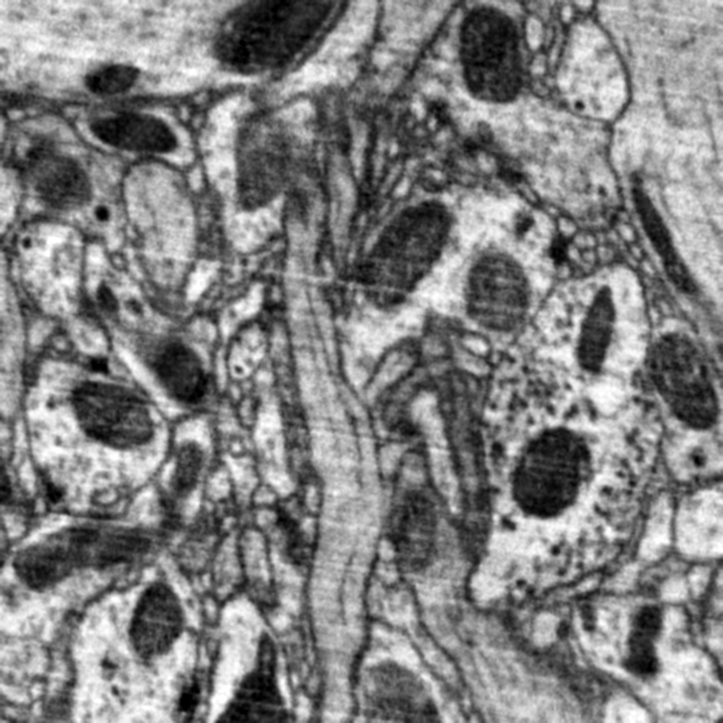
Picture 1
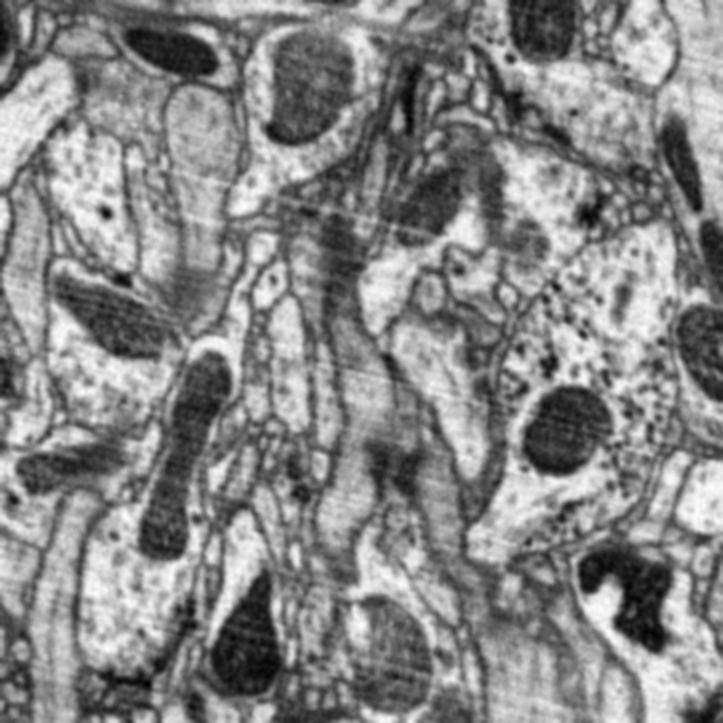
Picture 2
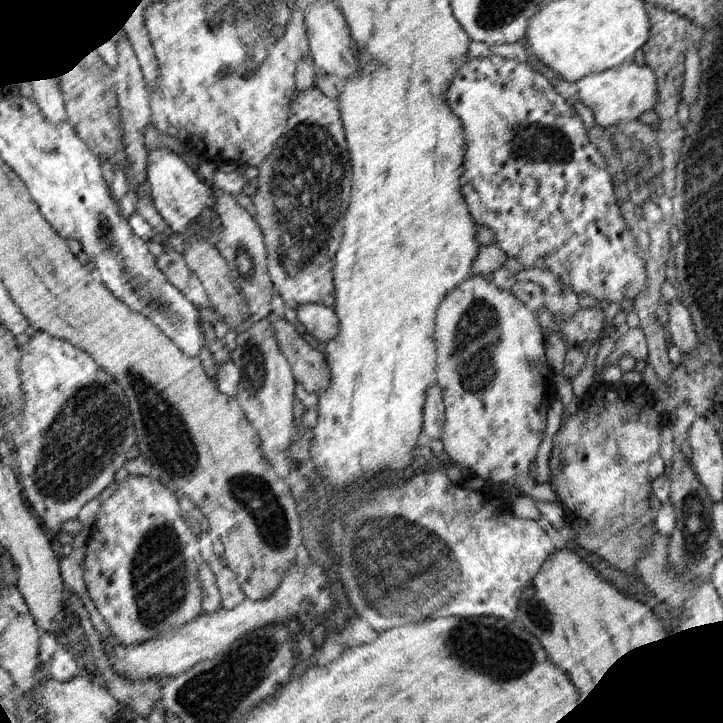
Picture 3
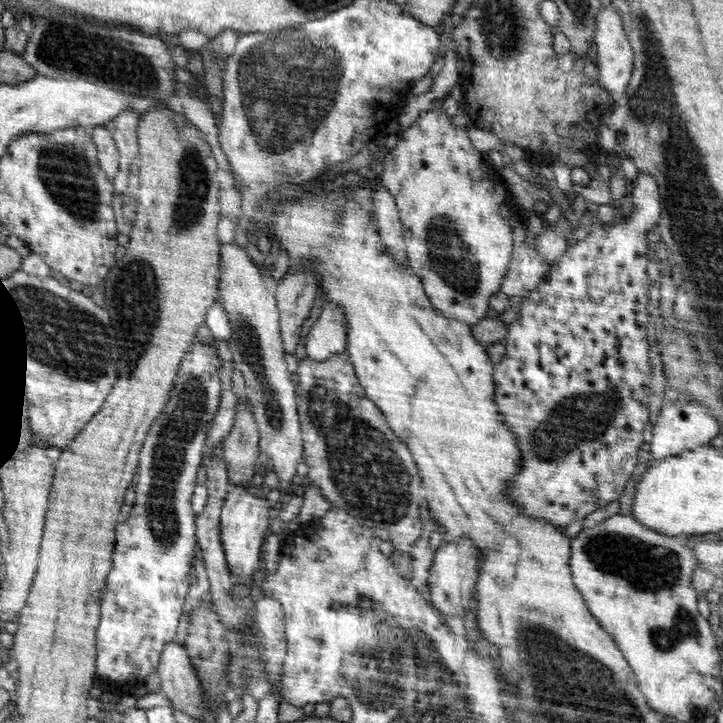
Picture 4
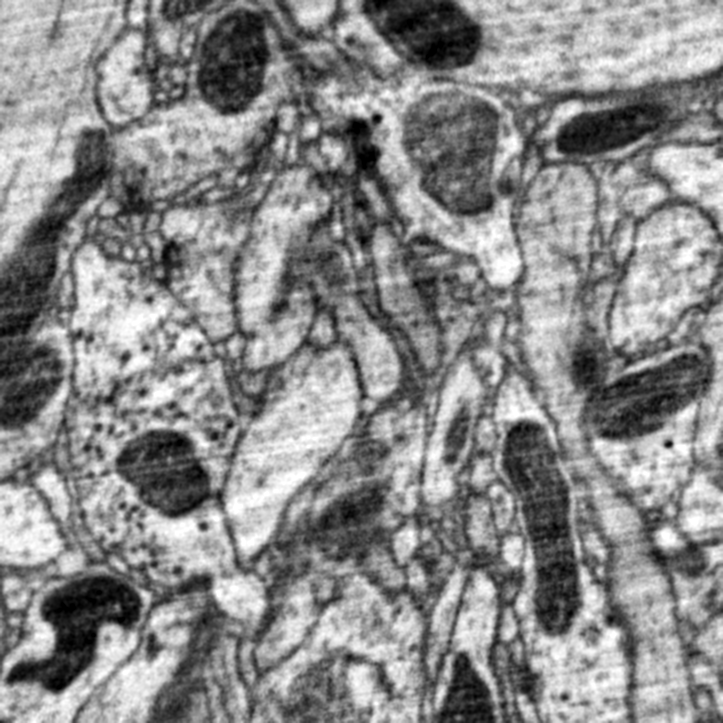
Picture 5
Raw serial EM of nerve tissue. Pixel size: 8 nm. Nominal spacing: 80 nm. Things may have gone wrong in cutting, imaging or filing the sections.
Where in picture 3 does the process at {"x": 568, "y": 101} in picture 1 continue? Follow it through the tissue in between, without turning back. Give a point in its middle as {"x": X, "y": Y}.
{"x": 709, "y": 461}

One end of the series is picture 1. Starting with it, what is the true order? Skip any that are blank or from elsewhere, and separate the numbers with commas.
1, 2, 5, 4, 3

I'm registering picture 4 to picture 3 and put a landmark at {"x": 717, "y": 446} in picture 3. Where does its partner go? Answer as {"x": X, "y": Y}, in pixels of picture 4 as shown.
{"x": 629, "y": 62}

